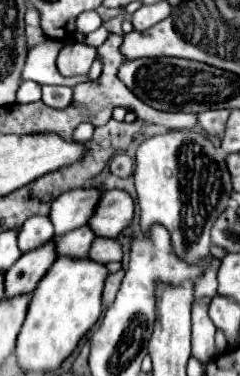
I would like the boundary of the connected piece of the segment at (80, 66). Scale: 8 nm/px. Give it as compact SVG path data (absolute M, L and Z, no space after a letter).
M68 43L58 53L58 69L64 77L86 75L96 57L96 47L86 43Z

